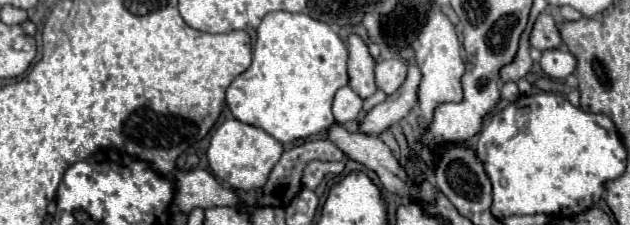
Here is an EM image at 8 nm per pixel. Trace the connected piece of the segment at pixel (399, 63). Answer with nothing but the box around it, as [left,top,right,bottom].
[374,57,408,95]

